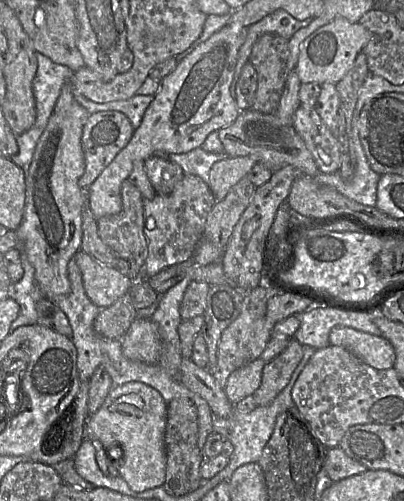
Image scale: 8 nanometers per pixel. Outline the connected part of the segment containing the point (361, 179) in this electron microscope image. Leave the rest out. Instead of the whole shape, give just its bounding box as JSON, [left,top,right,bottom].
[314,126,380,207]

